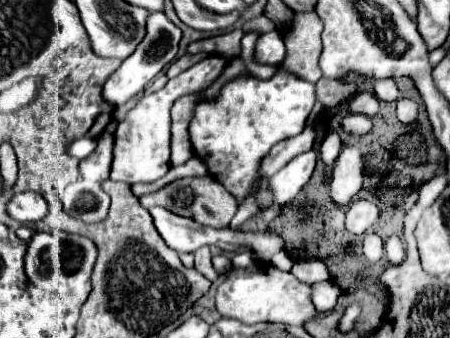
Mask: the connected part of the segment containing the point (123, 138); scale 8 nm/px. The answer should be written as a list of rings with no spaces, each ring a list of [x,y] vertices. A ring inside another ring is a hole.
[[[210,55],[204,61],[180,73],[178,77],[170,79],[160,91],[152,93],[154,97],[142,99],[132,111],[128,111],[126,119],[116,129],[114,161],[112,161],[112,173],[110,173],[112,181],[122,181],[122,175],[132,175],[132,177],[144,177],[144,181],[148,183],[148,181],[160,179],[170,169],[170,107],[172,103],[186,93],[194,93],[208,87],[222,73],[224,65],[226,65],[224,57]]]

